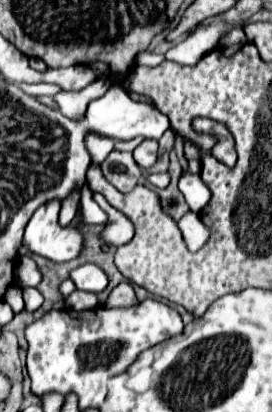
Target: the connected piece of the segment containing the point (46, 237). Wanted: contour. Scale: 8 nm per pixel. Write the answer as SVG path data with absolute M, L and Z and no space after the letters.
M48 201L48 205L36 209L26 225L20 255L32 251L52 261L70 261L78 257L82 249L82 237L76 233L76 229L62 227L58 223L58 211L60 201Z

